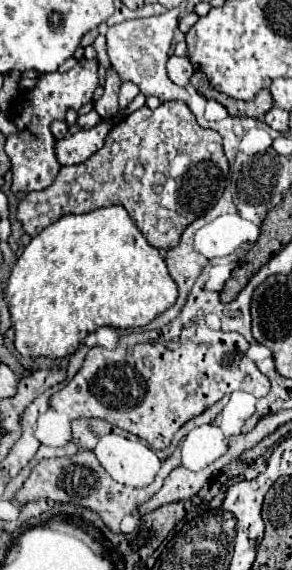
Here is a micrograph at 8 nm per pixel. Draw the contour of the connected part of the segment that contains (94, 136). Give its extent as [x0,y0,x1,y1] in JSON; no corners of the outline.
[54,122,112,166]

